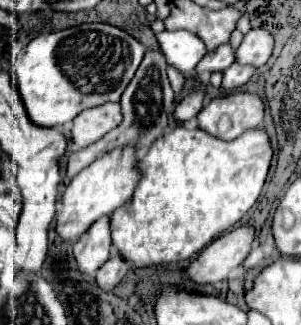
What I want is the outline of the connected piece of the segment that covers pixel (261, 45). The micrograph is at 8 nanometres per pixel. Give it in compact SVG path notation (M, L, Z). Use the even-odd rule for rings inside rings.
M251 29L237 49L237 61L243 65L261 67L273 51L273 35L265 29Z

